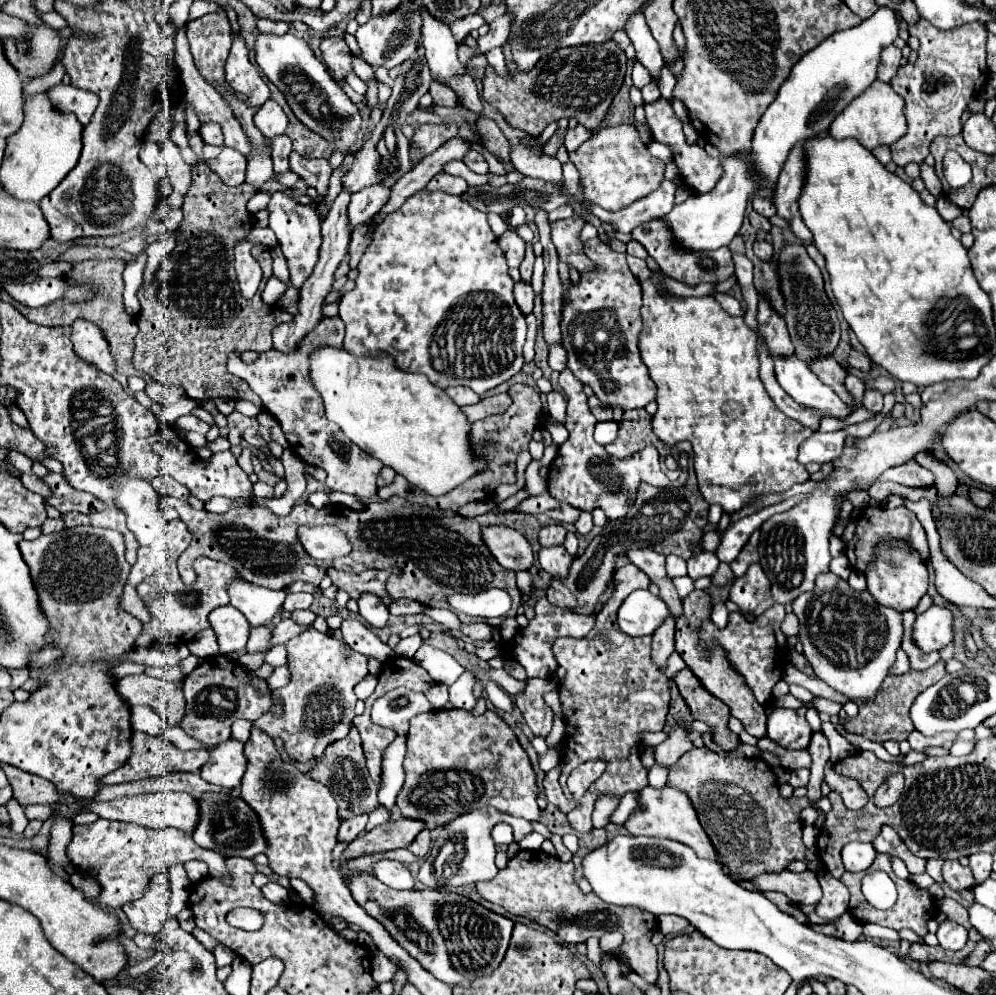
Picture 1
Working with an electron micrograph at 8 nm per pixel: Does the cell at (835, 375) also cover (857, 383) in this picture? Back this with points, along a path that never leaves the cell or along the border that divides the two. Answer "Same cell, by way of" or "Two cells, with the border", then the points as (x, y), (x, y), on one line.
Two cells, with the border (848, 374), (848, 377), (846, 377), (845, 380), (845, 386), (848, 388), (848, 391), (851, 393), (851, 396), (856, 400), (857, 407)

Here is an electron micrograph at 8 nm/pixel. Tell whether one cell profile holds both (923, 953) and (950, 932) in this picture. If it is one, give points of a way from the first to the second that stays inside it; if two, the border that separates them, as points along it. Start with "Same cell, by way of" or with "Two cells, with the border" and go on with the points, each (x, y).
Two cells, with the border (939, 945), (941, 945), (941, 948), (953, 952), (962, 950), (968, 944), (968, 929)

